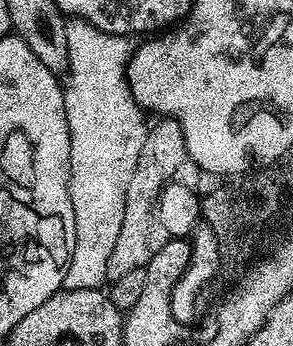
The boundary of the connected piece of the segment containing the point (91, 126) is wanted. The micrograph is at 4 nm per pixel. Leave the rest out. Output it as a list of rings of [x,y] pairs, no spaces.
[[[72,19],[68,23],[68,42],[70,44],[70,54],[68,57],[68,70],[66,86],[64,87],[64,104],[66,105],[66,121],[70,129],[70,181],[68,188],[70,189],[70,201],[74,205],[74,225],[76,226],[76,240],[70,244],[70,258],[68,261],[68,272],[64,275],[64,287],[69,291],[74,289],[86,289],[87,287],[99,288],[100,282],[105,282],[108,274],[108,258],[114,249],[114,241],[118,241],[118,229],[122,225],[122,213],[126,209],[126,185],[130,185],[130,177],[134,177],[134,169],[138,165],[138,153],[142,153],[142,145],[144,138],[148,135],[148,127],[145,124],[132,123],[132,119],[136,119],[142,115],[142,109],[137,106],[132,96],[132,91],[128,87],[126,72],[128,69],[128,61],[132,57],[134,43],[129,36],[111,35],[87,23],[84,19]]]

